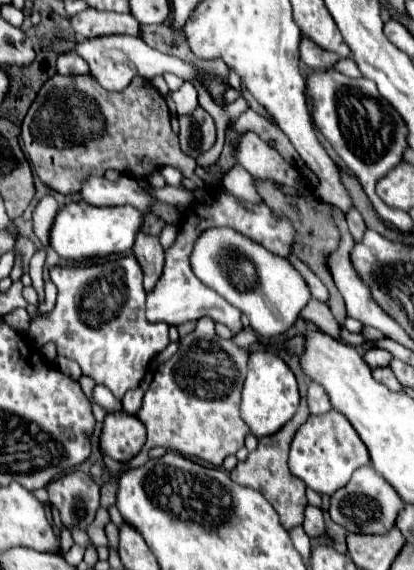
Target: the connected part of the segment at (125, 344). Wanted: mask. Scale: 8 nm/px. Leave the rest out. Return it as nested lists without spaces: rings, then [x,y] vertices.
[[[121,256],[115,260],[105,262],[103,266],[91,266],[91,268],[51,268],[51,280],[57,286],[57,304],[53,312],[45,314],[45,318],[31,318],[27,336],[37,348],[43,344],[55,342],[57,354],[65,356],[69,360],[75,360],[83,374],[93,378],[95,384],[107,386],[117,398],[123,398],[127,390],[133,390],[139,386],[141,378],[145,376],[145,368],[149,366],[151,358],[157,356],[161,350],[165,350],[170,343],[169,325],[165,322],[149,324],[145,322],[145,308],[141,306],[141,268],[137,260],[129,256]]]

